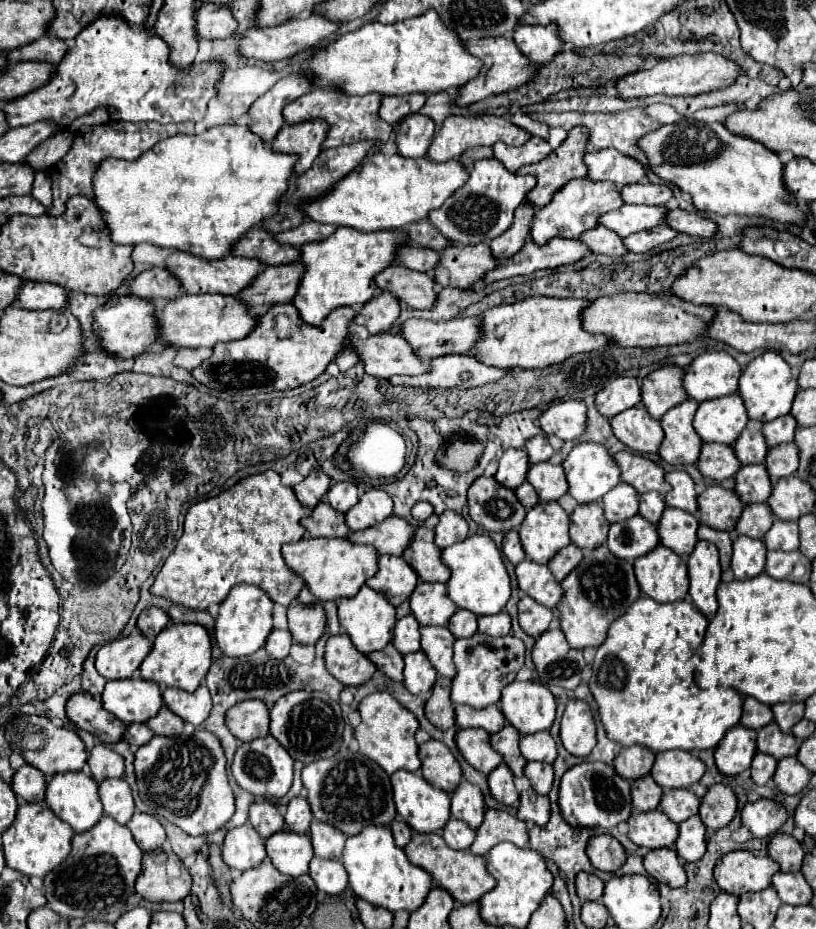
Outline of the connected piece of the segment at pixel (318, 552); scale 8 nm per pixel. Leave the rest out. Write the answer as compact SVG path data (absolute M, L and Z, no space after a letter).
M303 537L297 543L283 547L283 559L287 567L303 577L309 591L319 601L339 601L357 595L363 583L377 573L377 551L369 545L355 545L349 539L313 539Z

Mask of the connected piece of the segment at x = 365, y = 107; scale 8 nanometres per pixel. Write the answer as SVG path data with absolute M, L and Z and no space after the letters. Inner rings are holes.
M315 87L311 93L301 95L297 101L289 103L283 109L283 117L291 125L293 123L303 123L303 121L309 121L309 119L315 119L315 117L325 119L331 125L331 129L327 133L323 149L339 147L343 143L377 139L377 149L373 149L373 151L379 151L387 143L387 139L391 135L391 125L385 123L385 121L381 121L381 117L379 117L381 99L383 99L381 93L373 93L373 95L367 93L367 95L361 95L361 97L345 97L345 93L337 93L337 89Z

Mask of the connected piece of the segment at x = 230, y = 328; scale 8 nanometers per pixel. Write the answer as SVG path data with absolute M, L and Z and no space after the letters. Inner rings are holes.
M179 295L155 311L159 321L159 337L167 339L169 345L175 347L213 347L221 341L233 341L247 337L257 325L257 313L253 313L241 299L237 297L221 297L221 295Z

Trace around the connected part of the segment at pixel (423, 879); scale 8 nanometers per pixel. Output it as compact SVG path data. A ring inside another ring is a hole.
M367 825L361 833L347 837L341 861L349 875L349 887L355 895L393 913L399 909L411 913L421 907L433 885L431 875L407 861L403 849L395 847L391 829L383 825Z

